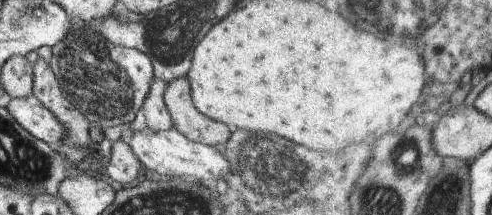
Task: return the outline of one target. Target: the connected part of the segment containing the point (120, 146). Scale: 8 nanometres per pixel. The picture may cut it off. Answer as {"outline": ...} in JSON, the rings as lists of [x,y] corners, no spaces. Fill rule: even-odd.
{"outline":[[[121,138],[116,142],[112,142],[109,161],[107,166],[105,166],[105,173],[107,173],[110,179],[121,183],[121,185],[127,185],[127,183],[131,183],[138,176],[138,169],[139,161],[133,155],[129,146]]]}

